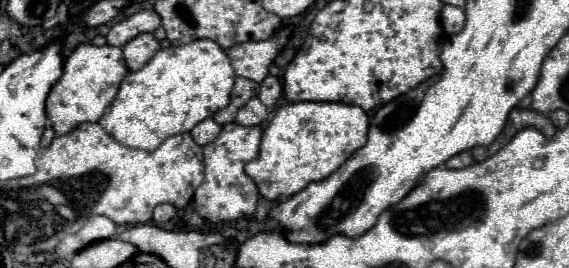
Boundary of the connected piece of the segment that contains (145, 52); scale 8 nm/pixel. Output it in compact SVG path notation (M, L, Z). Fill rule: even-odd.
M141 33L139 37L131 39L125 47L123 47L123 55L125 55L125 63L129 71L139 71L159 49L161 45L157 43L157 39L153 37L153 33Z

